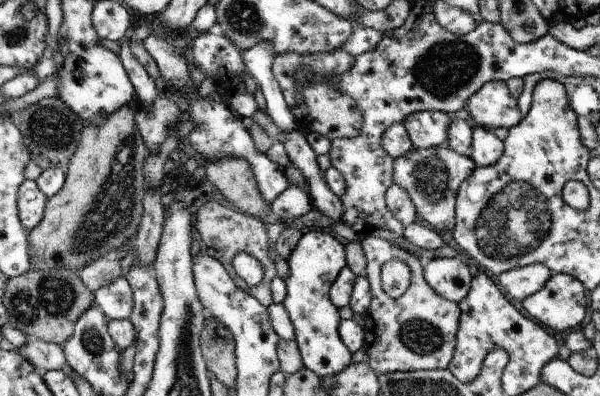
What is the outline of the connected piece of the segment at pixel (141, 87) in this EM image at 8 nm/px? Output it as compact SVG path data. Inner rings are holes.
M127 38L119 41L119 57L124 64L124 68L131 78L132 85L135 87L135 97L139 97L143 105L150 106L159 93L155 87L155 80L143 68L143 64L134 56L130 49L132 42Z

